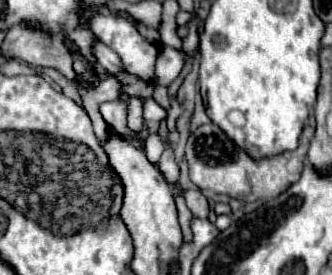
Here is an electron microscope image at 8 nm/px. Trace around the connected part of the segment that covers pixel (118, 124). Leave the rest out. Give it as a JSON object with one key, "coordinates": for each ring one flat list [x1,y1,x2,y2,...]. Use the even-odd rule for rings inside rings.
{"coordinates":[[120,96,120,100,114,100,114,102,102,102,100,104,100,114,104,116,106,124,112,126,118,134,122,134,122,136,134,136,134,132,128,130,128,126,126,126,124,98,126,96]]}

